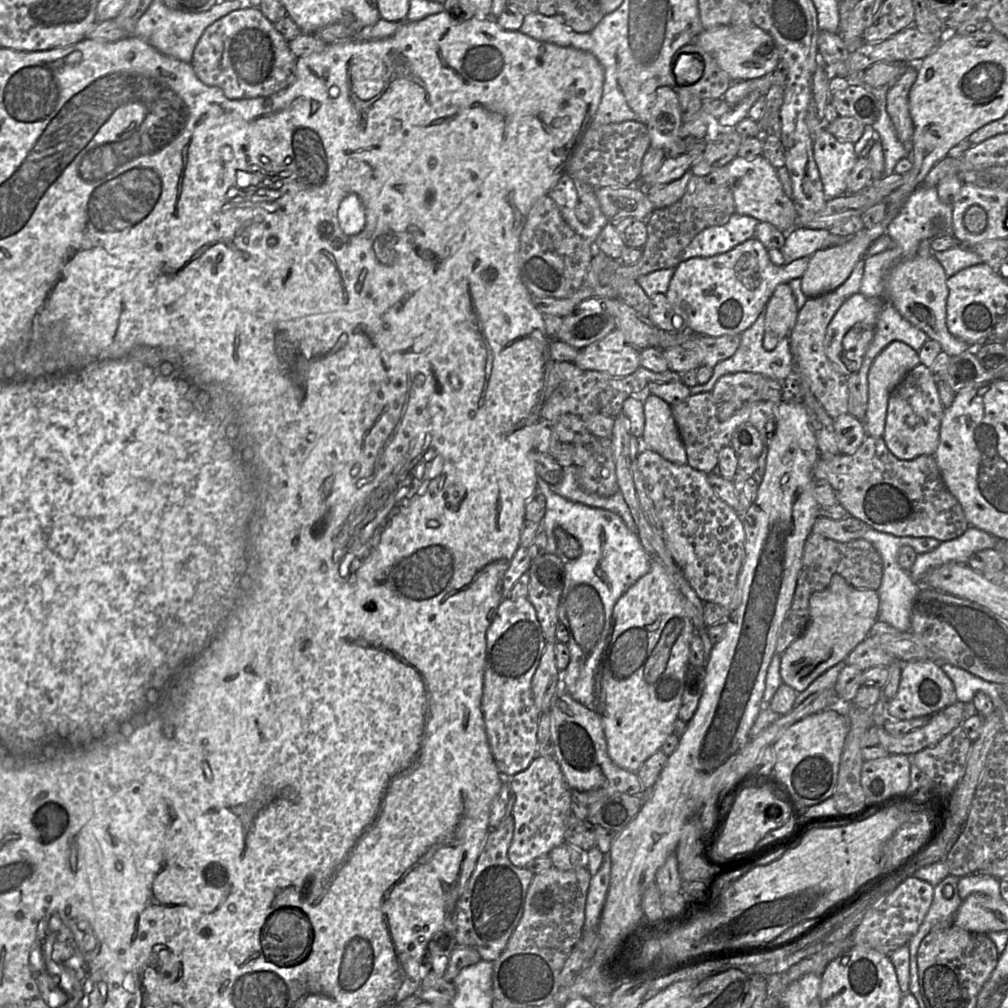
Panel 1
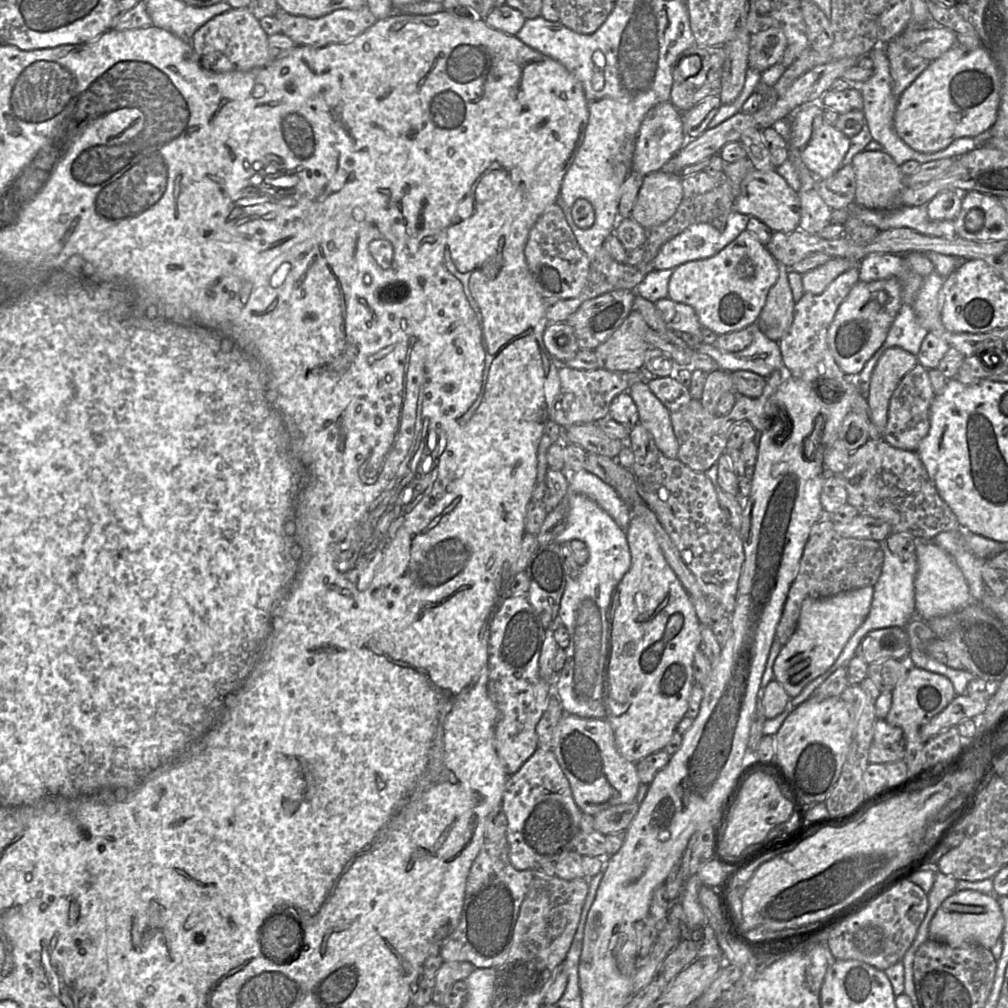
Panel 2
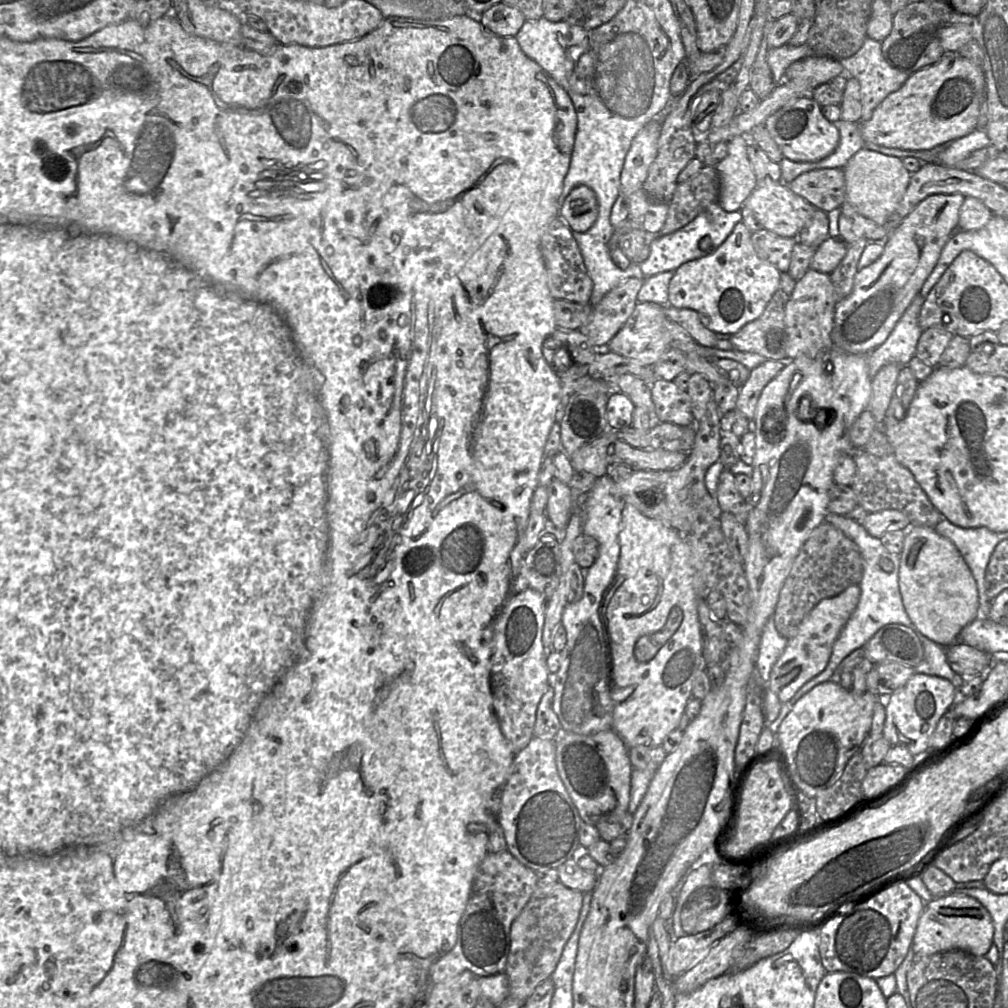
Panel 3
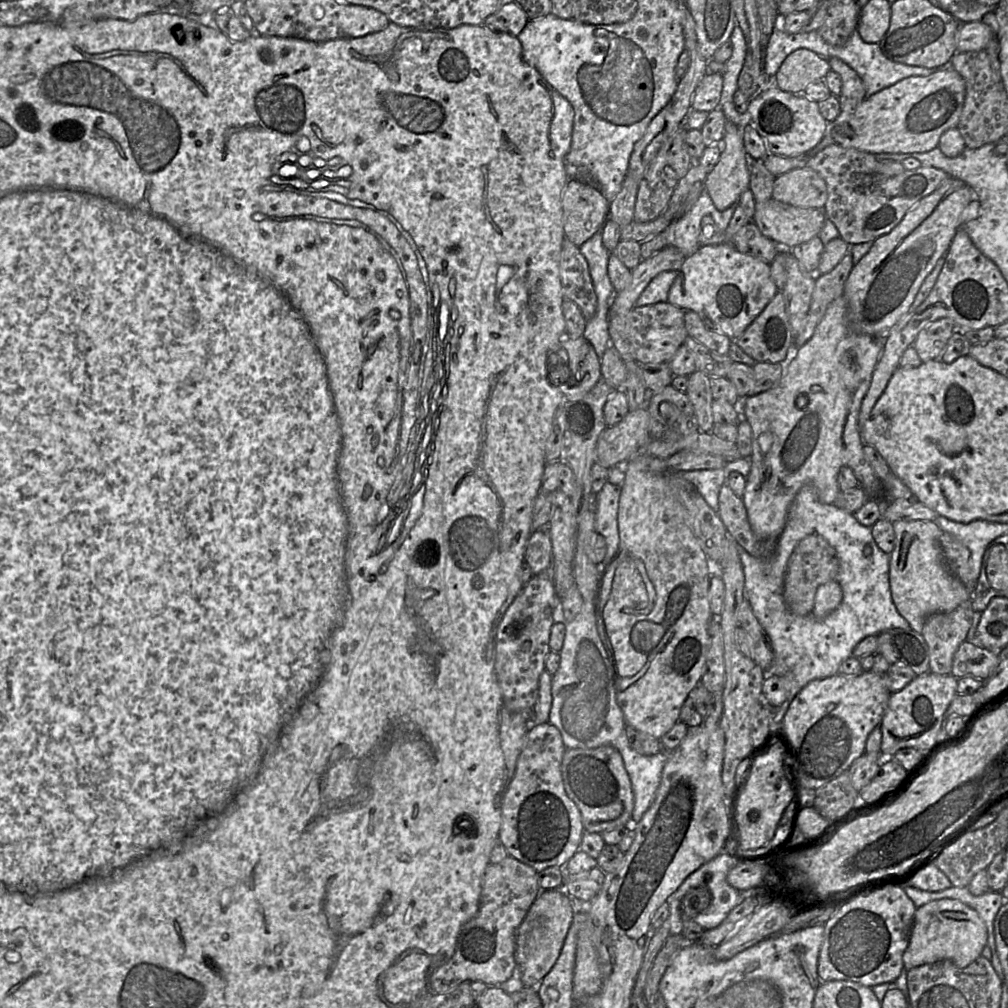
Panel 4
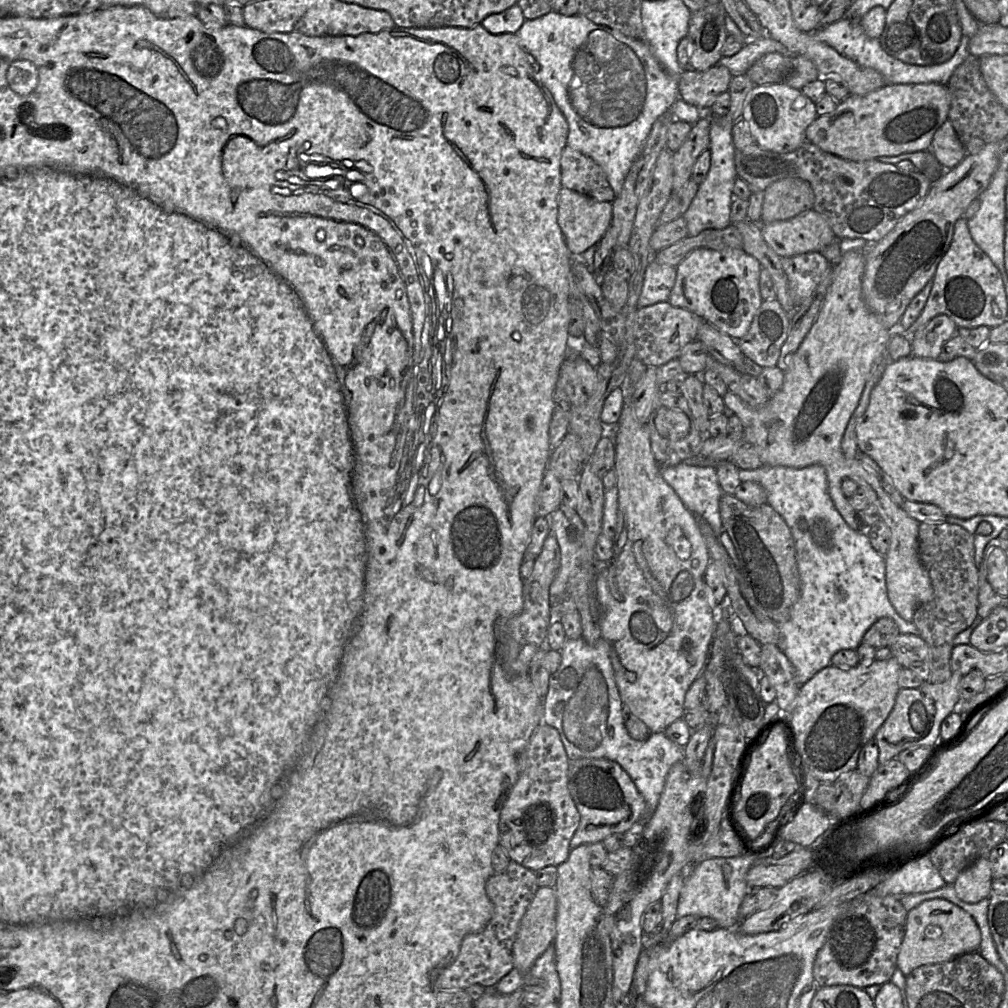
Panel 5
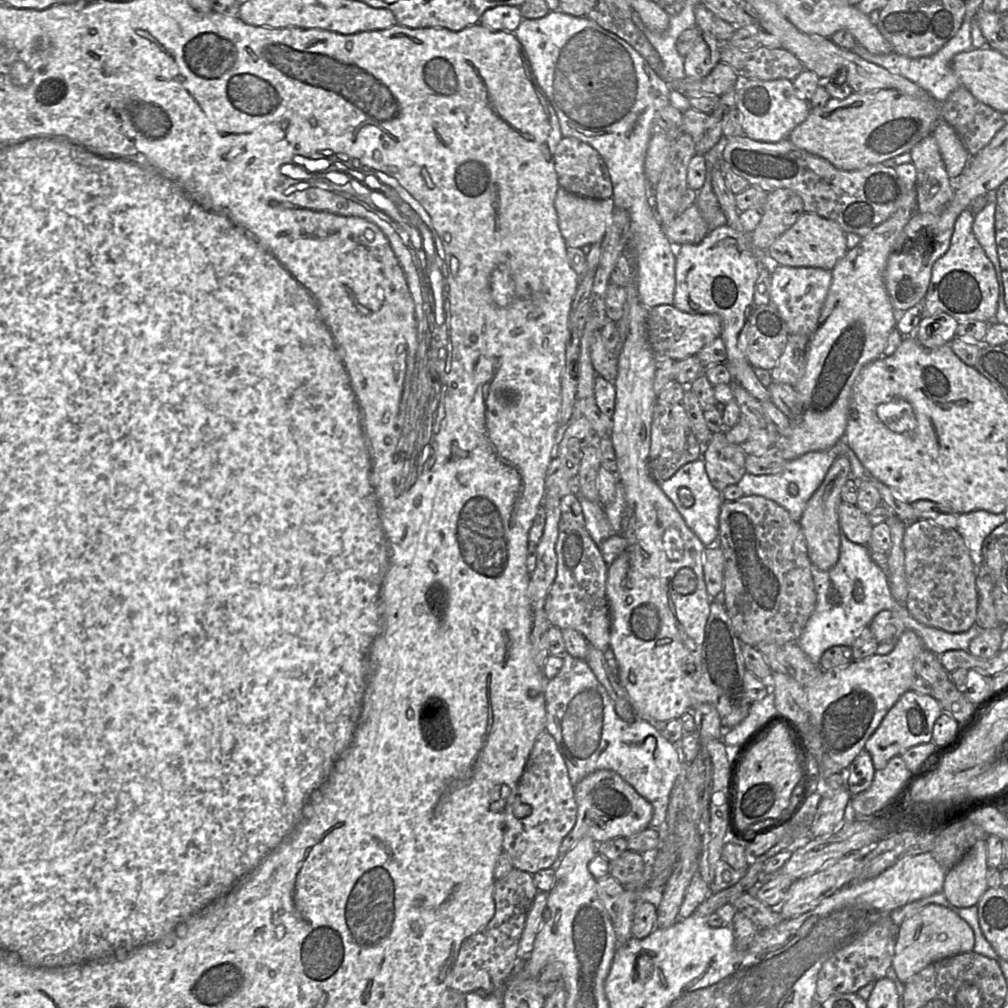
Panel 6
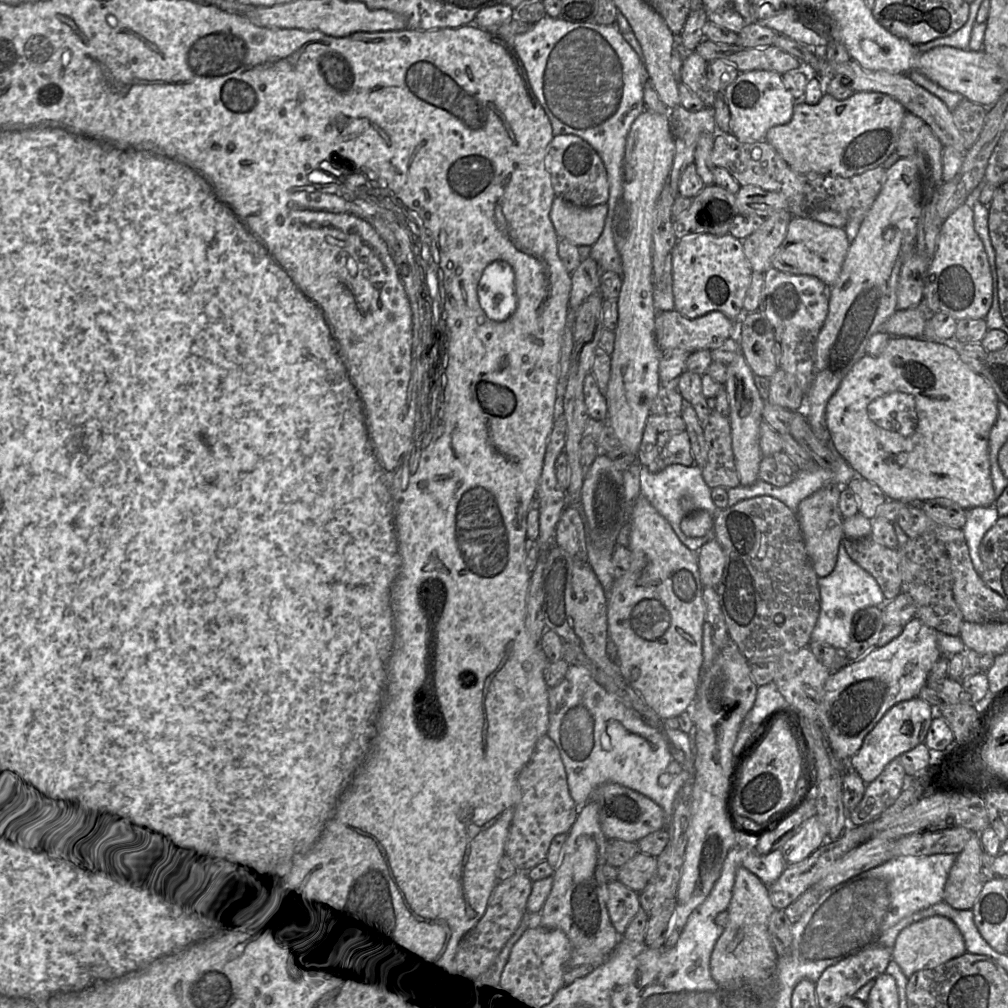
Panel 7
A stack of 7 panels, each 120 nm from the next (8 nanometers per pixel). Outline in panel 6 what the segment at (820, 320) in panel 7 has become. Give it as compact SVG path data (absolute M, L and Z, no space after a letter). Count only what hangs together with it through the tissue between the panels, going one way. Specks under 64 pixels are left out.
M774 265L771 269L770 303L780 312L788 332L812 336L818 327L818 320L823 308L832 271L817 267L792 267Z

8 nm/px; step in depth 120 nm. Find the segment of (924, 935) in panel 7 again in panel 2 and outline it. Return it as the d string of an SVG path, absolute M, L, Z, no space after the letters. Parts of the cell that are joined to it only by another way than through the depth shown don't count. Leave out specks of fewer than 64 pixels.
M957 890L943 901L929 924L930 940L950 947L980 945L991 949L1001 937L1004 917L995 898L973 890Z

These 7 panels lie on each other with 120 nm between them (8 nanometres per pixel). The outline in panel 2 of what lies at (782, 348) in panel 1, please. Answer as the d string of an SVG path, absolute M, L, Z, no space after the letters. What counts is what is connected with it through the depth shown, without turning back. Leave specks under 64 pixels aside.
M761 330L755 333L748 347L738 352L721 350L713 344L694 340L685 333L677 334L688 346L713 358L718 368L723 371L751 371L767 378L774 371L784 367L779 343L768 339Z

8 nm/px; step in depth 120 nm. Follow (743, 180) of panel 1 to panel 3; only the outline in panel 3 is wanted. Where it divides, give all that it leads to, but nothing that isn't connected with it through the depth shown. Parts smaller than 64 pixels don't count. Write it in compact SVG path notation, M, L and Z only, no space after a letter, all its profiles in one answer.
M783 182L756 186L744 201L762 228L783 237L796 238L815 207Z

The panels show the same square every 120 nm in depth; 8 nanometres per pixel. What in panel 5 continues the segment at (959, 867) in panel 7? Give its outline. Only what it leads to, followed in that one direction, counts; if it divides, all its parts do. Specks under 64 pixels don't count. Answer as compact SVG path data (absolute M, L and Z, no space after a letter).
M982 857L965 869L952 884L958 898L966 903L978 903L989 898L992 891L992 870L988 857Z

